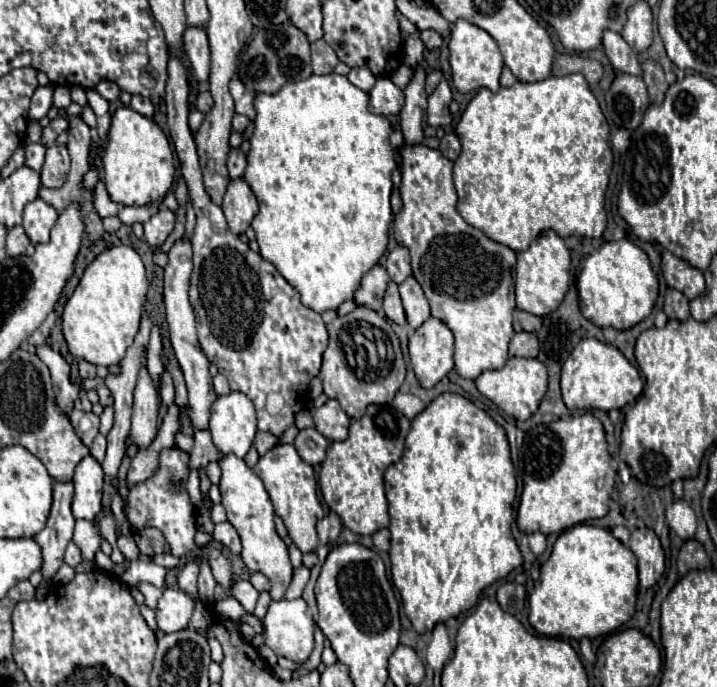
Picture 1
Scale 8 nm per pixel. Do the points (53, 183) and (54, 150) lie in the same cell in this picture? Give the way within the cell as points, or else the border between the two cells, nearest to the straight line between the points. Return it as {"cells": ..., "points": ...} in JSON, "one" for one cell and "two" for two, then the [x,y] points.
{"cells":"one","points":[[54,182]]}

